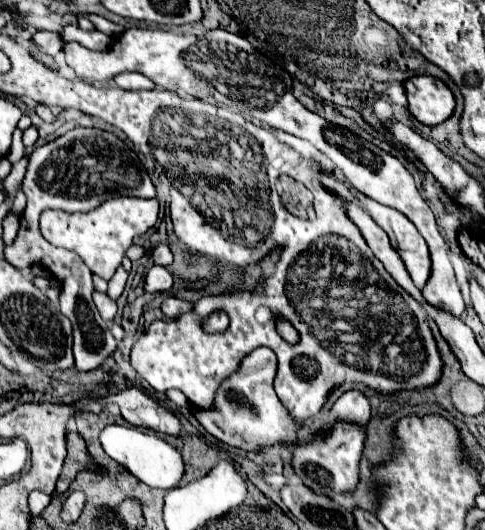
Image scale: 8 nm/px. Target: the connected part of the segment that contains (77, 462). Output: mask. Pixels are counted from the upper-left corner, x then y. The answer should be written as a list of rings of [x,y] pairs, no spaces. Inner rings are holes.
[[[68,432],[66,450],[68,454],[64,460],[64,468],[60,472],[60,480],[56,484],[56,494],[64,494],[80,470],[98,470],[96,464],[92,464],[92,456],[88,456],[86,444],[78,432]]]

